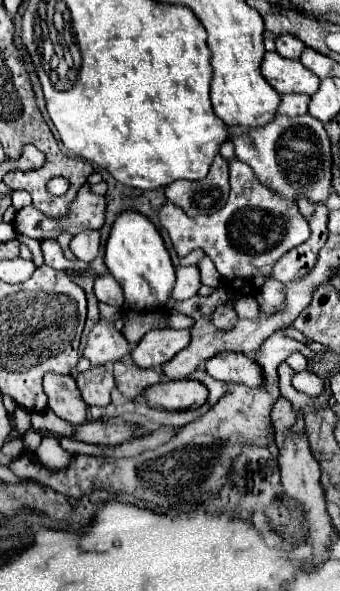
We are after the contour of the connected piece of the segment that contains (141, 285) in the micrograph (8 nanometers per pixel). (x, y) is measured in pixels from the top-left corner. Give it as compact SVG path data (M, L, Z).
M123 212L115 220L105 248L105 264L111 276L123 288L125 310L165 308L167 300L171 298L171 290L175 286L175 268L171 264L171 258L163 244L161 234L143 214Z

